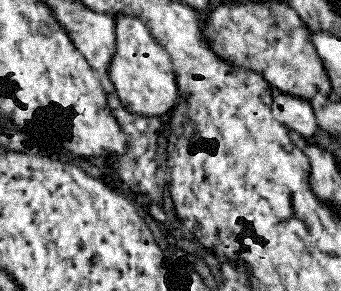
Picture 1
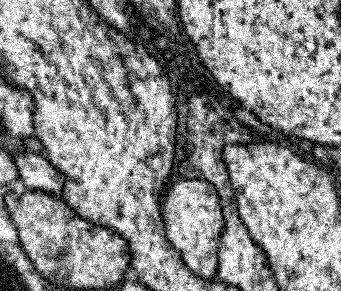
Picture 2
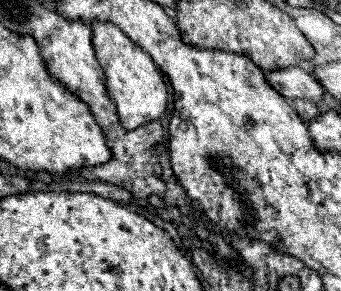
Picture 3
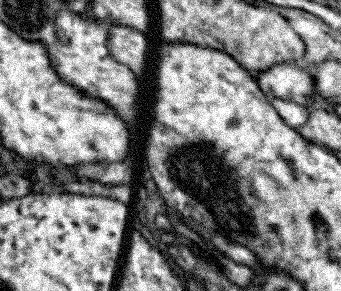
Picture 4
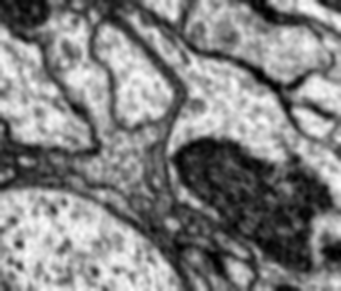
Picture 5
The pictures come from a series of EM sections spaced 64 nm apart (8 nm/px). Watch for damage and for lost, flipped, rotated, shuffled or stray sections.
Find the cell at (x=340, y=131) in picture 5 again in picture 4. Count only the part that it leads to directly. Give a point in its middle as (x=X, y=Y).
(x=326, y=129)

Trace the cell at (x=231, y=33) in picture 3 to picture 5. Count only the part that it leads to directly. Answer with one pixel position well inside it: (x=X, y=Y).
(x=217, y=24)

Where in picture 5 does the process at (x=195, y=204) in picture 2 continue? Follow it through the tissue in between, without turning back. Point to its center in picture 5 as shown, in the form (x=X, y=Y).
(x=143, y=93)

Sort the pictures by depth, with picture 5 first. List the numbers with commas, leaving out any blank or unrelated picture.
5, 4, 3, 2, 1

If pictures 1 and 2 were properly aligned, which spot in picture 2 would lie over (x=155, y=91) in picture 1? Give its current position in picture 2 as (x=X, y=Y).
(x=184, y=204)

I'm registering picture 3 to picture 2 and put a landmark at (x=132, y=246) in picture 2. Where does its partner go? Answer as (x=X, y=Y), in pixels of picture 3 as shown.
(x=178, y=37)

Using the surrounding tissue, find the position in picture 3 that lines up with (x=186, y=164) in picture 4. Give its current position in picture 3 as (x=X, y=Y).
(x=214, y=161)

